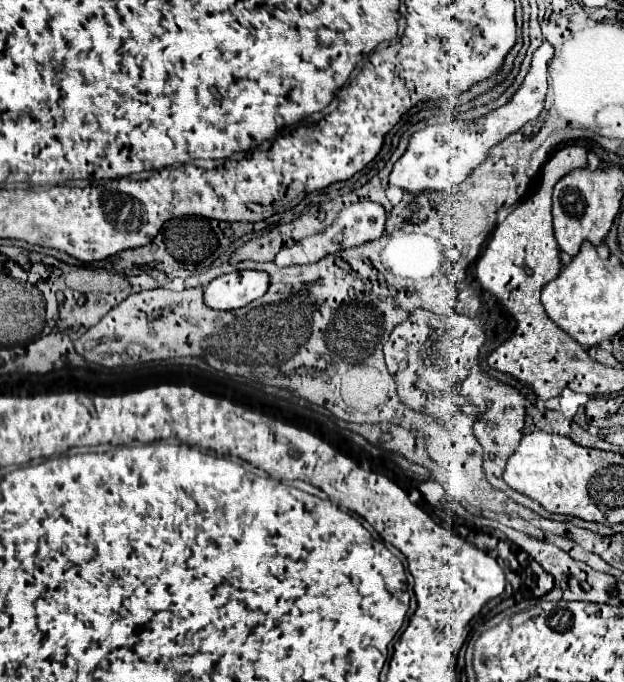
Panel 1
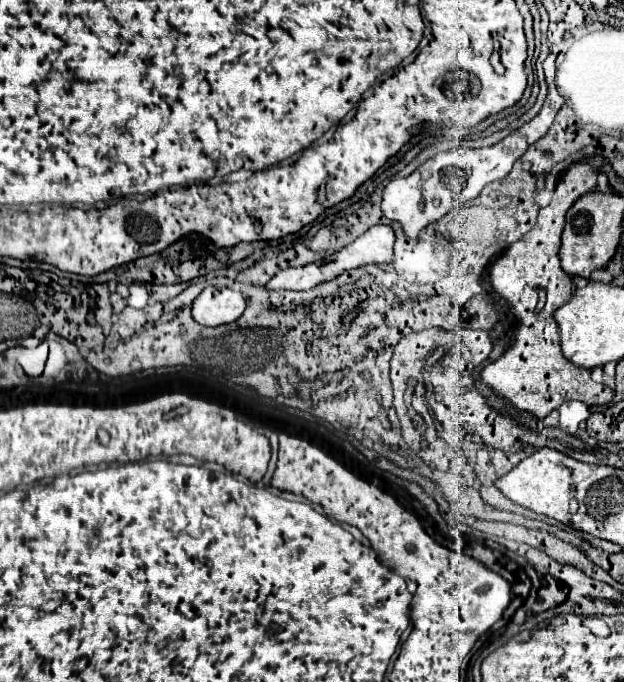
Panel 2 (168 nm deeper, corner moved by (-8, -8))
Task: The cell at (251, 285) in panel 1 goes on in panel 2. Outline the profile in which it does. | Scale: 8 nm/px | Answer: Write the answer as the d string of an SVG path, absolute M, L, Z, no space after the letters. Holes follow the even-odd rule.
M207 287L195 297L191 315L197 323L207 327L217 327L223 323L233 323L243 315L247 301L241 293L227 287Z

